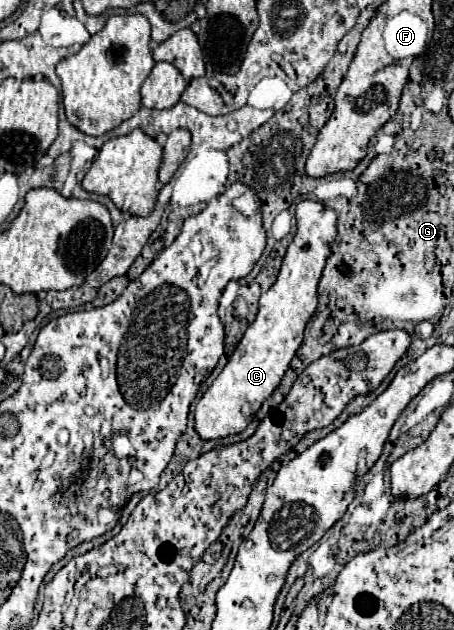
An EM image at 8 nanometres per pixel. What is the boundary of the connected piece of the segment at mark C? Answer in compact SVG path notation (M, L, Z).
M301 201L295 209L295 219L297 233L287 247L275 285L261 295L255 321L247 327L229 363L195 407L195 431L205 441L235 435L247 429L251 419L243 417L241 407L249 403L251 409L257 411L279 387L295 351L303 343L305 325L317 309L317 285L325 259L329 257L331 245L337 237L337 215L331 207L319 201Z

